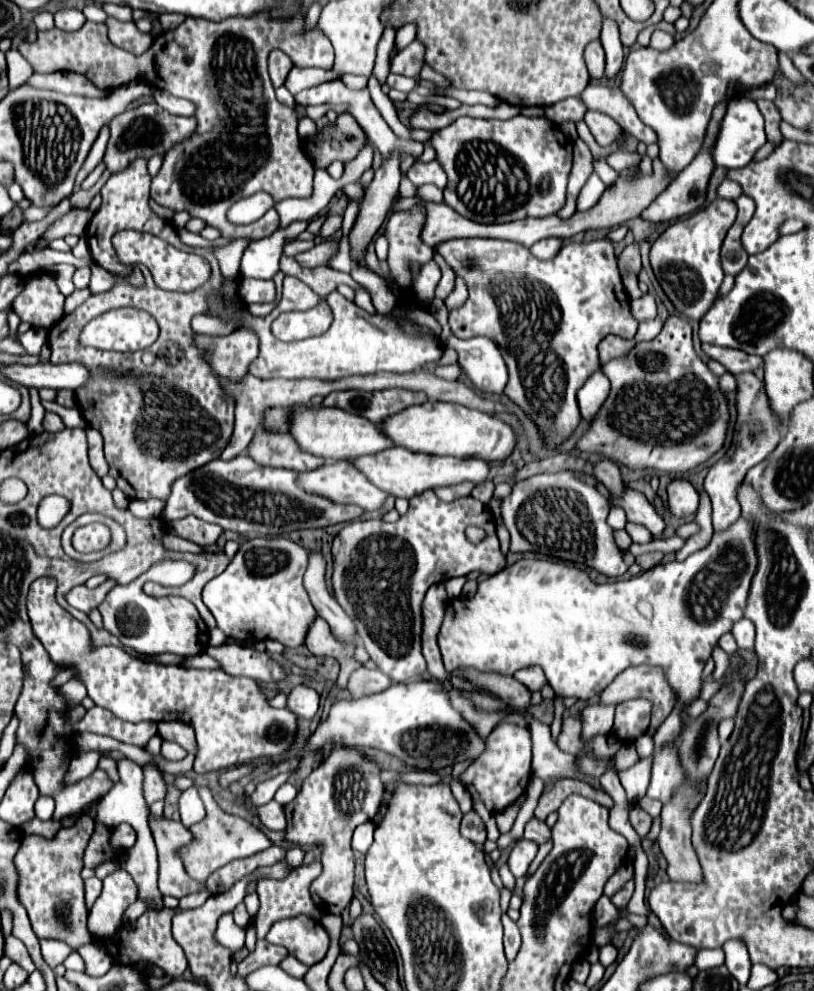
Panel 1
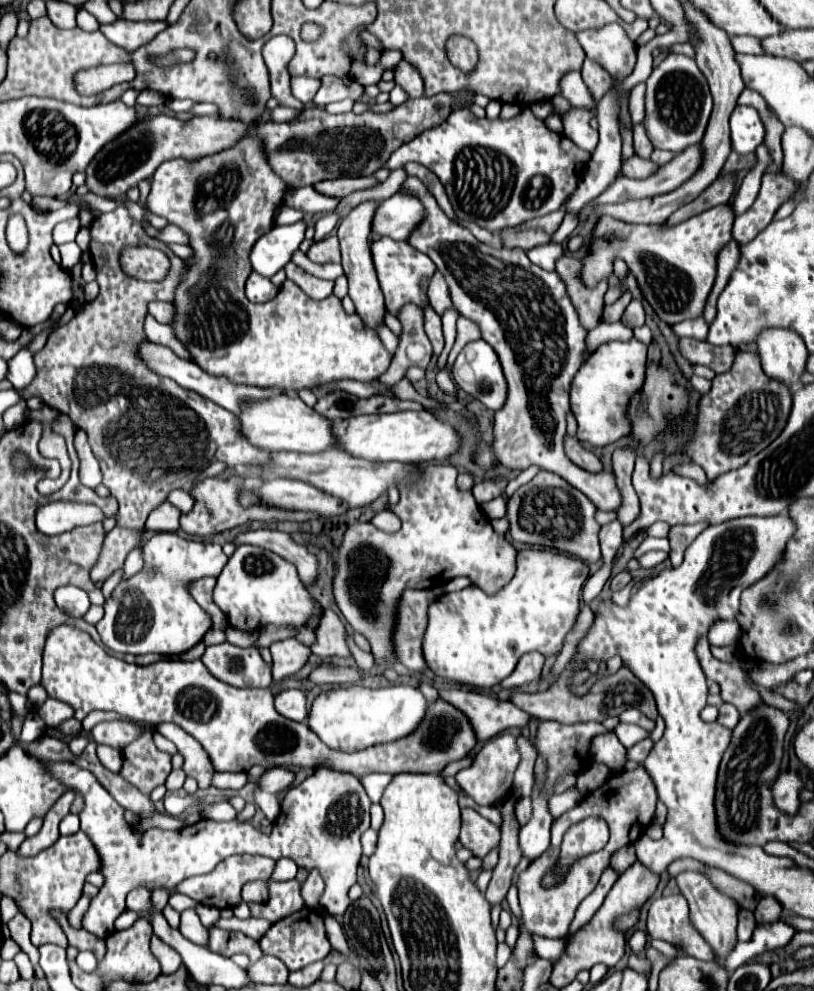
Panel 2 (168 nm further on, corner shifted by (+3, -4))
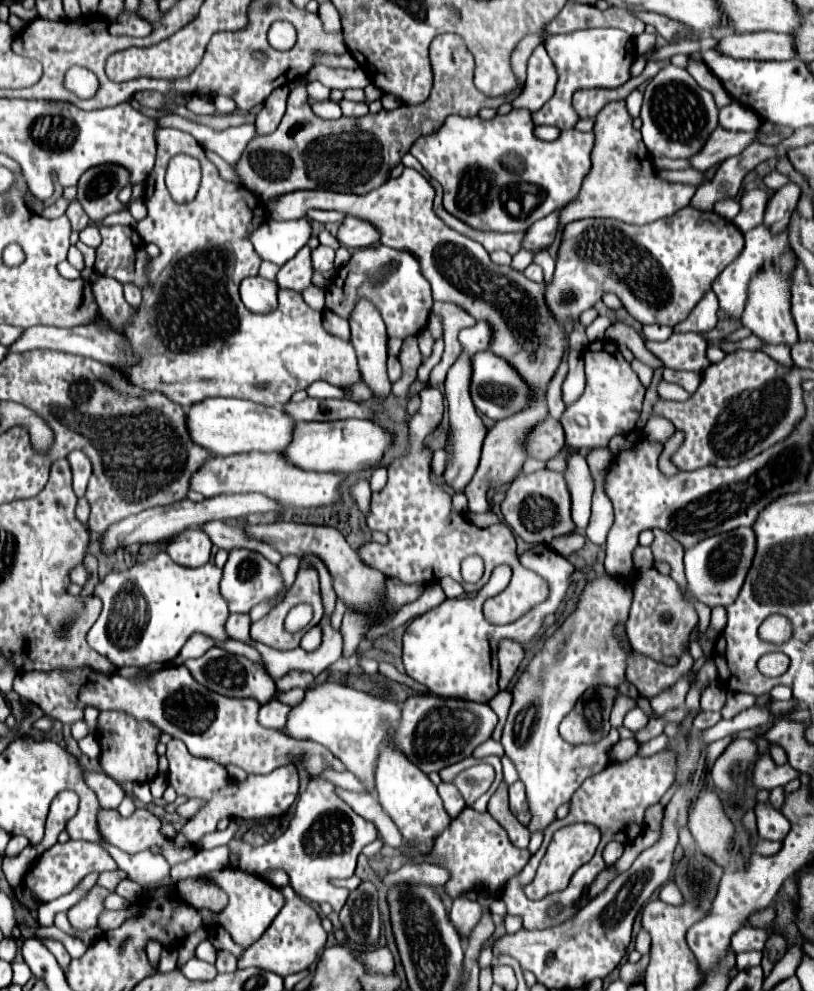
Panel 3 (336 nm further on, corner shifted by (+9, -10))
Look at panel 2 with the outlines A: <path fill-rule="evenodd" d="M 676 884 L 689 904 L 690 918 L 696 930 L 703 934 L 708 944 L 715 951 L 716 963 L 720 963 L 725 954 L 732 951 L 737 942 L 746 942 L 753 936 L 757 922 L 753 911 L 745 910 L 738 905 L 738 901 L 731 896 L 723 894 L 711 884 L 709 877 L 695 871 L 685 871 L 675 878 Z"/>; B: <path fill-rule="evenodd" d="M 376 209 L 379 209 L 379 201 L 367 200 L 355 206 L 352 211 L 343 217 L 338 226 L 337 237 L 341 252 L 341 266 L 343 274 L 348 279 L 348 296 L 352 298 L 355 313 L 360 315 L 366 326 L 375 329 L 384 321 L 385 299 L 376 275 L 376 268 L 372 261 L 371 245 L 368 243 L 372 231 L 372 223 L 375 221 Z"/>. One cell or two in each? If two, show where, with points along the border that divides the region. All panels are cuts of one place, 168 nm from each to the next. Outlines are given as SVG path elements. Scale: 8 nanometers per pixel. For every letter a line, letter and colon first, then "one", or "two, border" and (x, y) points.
A: two, border (741, 908), (738, 911), (736, 925), (737, 941)
B: one

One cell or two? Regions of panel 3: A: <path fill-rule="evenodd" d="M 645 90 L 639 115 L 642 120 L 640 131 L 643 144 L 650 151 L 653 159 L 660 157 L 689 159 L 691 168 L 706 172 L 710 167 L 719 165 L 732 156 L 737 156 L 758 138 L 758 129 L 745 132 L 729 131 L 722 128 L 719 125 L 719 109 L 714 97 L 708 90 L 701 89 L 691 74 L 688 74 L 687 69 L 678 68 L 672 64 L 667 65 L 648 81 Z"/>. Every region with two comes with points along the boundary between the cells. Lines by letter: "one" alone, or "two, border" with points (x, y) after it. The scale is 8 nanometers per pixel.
A: two, border (719, 125), (706, 138), (701, 150), (688, 158)

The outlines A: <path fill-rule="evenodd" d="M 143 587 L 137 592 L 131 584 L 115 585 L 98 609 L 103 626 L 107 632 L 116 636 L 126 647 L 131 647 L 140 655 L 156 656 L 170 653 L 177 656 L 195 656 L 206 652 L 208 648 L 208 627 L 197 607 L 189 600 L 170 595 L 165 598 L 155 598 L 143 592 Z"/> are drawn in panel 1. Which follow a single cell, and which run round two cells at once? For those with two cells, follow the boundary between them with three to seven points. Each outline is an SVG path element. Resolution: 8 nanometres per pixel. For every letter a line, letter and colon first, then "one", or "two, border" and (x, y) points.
A: one

